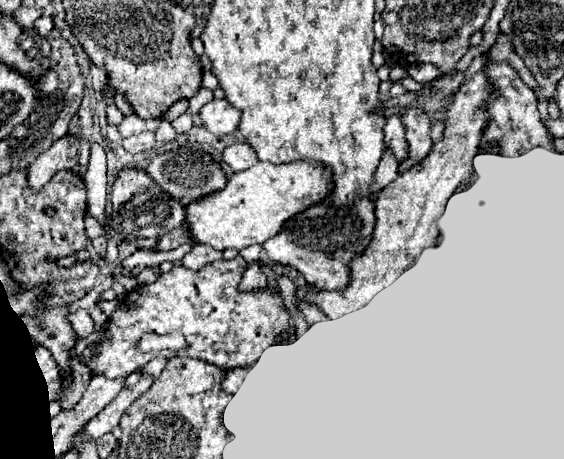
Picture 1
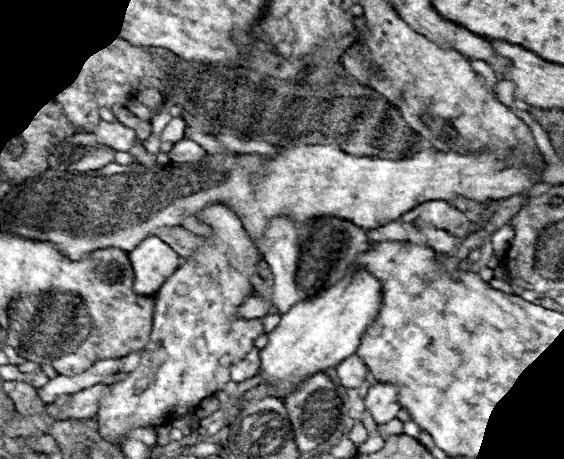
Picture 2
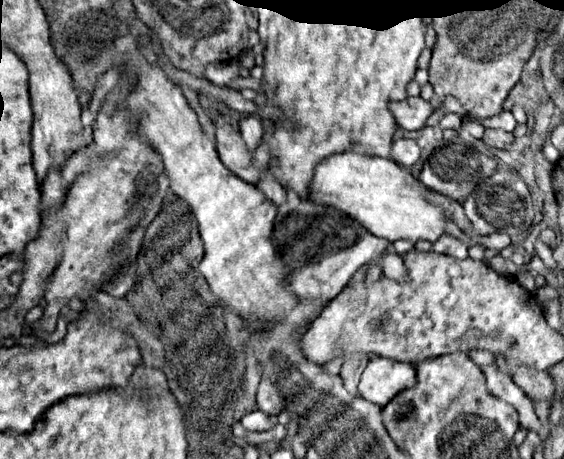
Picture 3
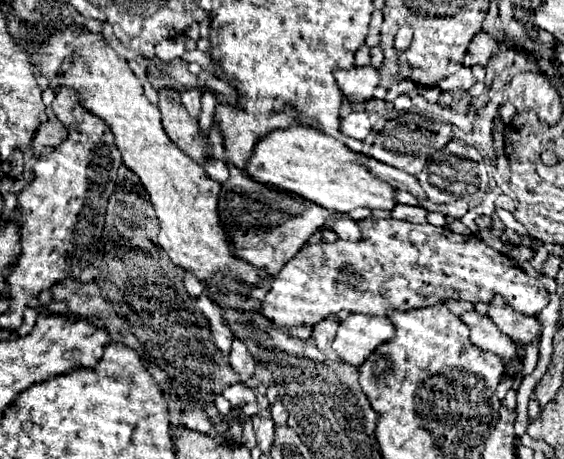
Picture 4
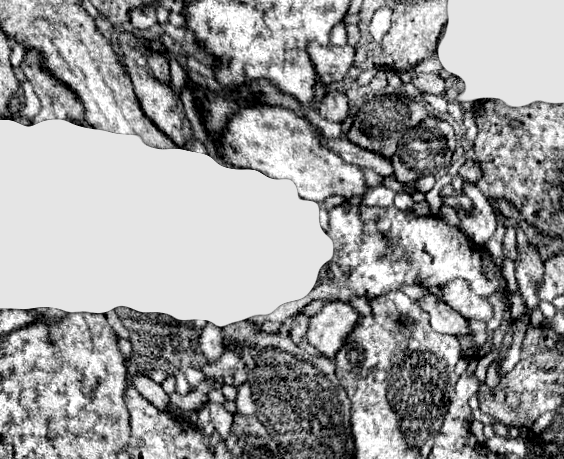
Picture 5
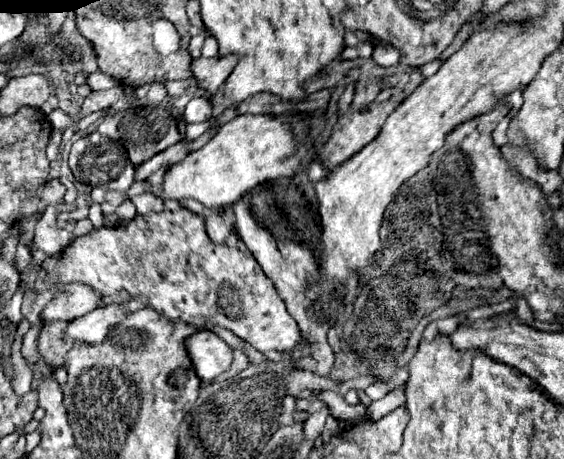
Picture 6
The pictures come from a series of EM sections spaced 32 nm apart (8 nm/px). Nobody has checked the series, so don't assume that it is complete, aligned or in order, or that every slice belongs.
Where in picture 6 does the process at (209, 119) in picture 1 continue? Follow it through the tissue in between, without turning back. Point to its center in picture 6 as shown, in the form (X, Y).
(214, 72)

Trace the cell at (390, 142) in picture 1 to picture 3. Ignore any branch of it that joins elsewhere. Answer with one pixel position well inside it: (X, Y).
(252, 128)

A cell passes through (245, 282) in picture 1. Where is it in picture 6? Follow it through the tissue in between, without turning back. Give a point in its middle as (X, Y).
(217, 225)

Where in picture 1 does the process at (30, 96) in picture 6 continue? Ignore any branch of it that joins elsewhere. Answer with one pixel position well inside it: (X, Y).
(63, 154)

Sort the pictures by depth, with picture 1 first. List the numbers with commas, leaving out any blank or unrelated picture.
1, 2, 3, 4, 5, 6

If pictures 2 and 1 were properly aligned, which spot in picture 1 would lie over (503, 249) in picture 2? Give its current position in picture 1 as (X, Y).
(411, 67)

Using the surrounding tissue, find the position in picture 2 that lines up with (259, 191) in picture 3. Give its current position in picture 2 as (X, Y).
(387, 221)

